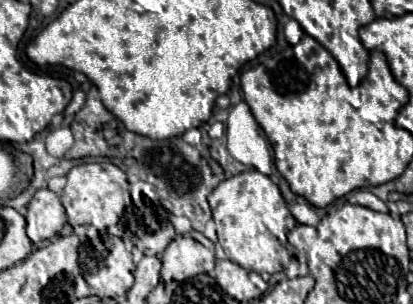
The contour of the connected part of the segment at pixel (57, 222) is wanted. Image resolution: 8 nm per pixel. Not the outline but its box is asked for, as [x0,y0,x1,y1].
[28,190,66,244]

